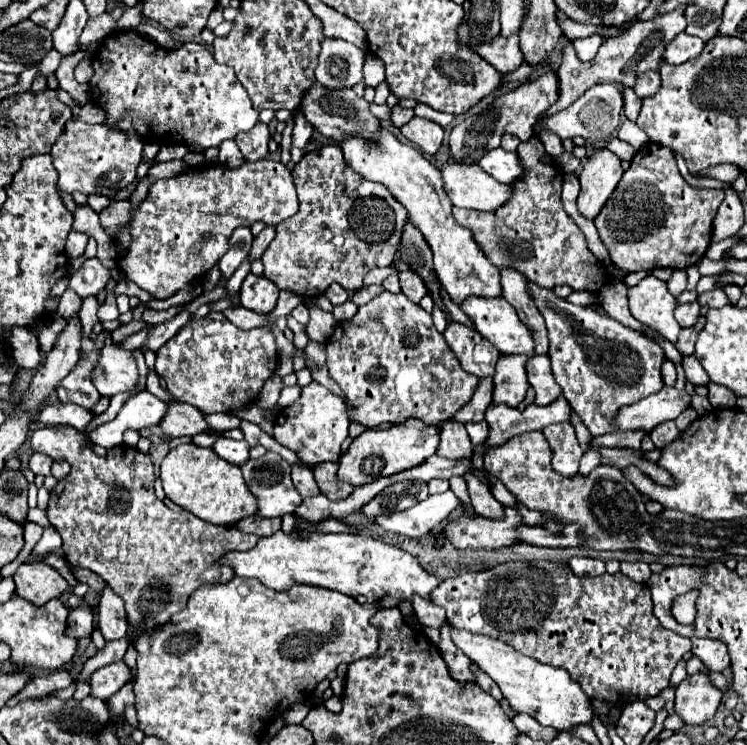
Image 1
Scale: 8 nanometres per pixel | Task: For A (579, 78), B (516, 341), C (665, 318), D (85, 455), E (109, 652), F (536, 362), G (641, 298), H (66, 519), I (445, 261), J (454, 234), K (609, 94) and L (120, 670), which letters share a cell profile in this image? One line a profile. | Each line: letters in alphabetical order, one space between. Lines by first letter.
A
B
C G
D H
E
F
I J
K
L

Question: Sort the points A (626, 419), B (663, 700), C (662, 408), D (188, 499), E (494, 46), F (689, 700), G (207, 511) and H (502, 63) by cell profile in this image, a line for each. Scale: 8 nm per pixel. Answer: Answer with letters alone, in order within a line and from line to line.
A C
B
D G
E H
F

